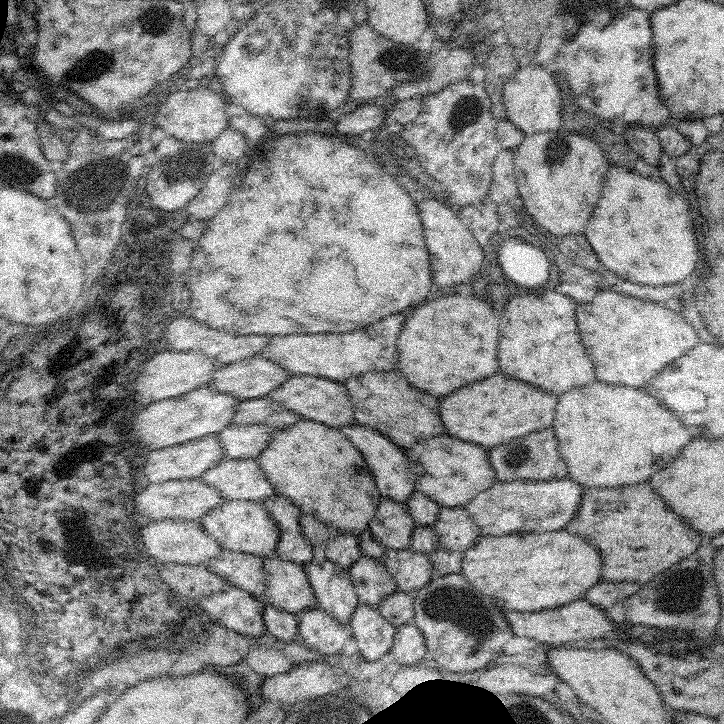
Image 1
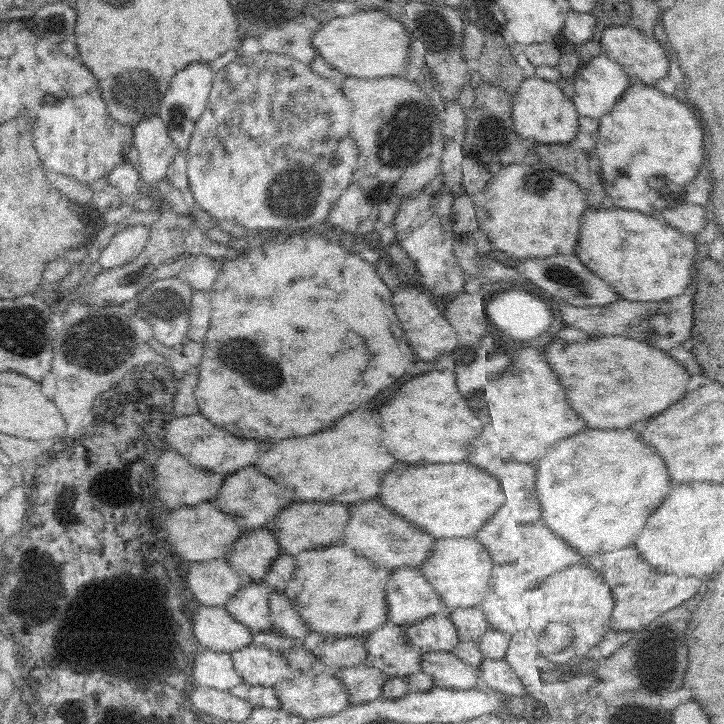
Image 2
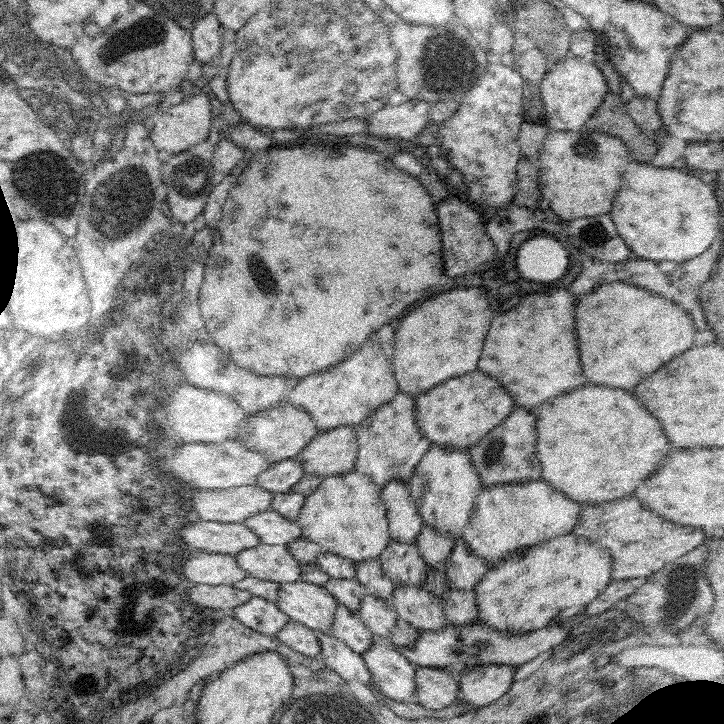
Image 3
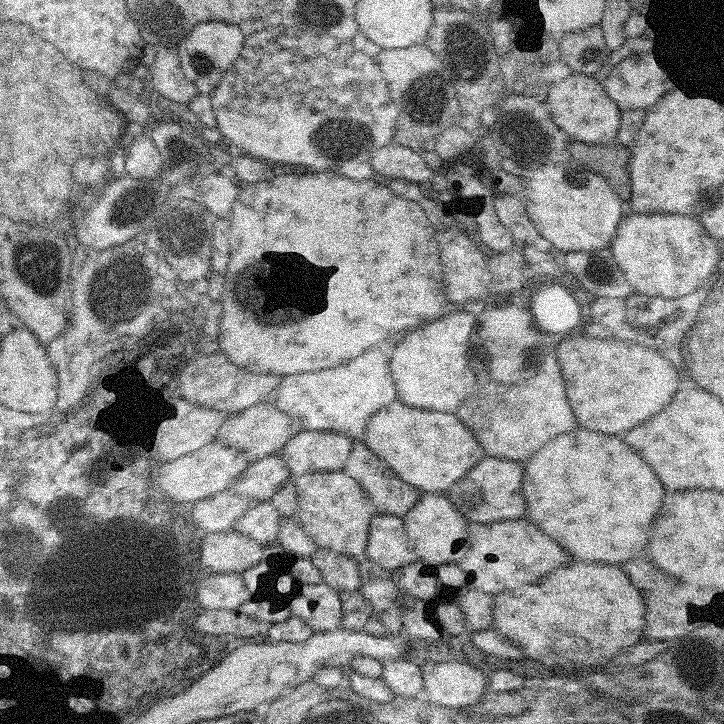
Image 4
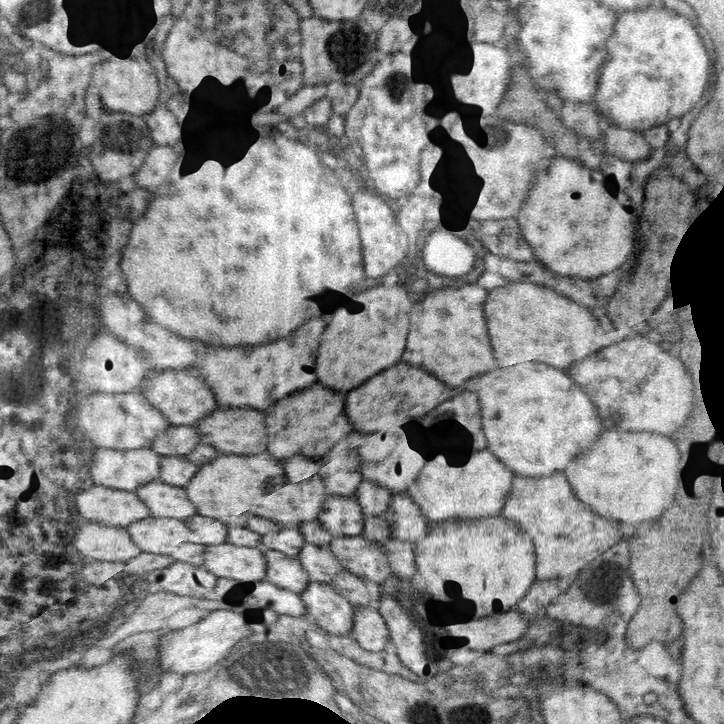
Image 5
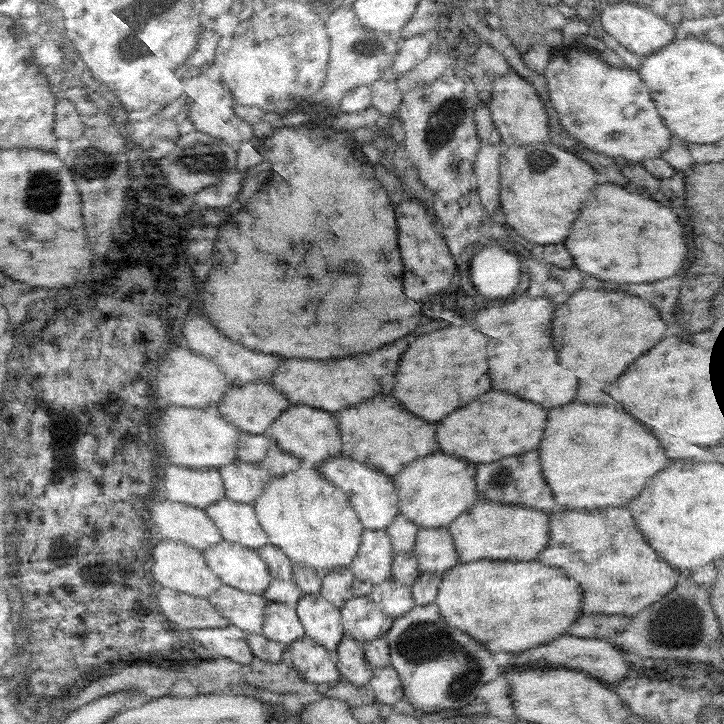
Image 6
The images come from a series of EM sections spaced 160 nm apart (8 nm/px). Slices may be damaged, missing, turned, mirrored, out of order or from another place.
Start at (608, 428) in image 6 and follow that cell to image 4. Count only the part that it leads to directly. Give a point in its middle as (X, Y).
(593, 495)

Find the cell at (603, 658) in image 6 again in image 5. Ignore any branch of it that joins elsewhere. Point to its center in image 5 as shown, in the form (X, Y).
(484, 634)

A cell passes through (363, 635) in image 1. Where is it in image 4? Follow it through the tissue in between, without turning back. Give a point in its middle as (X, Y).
(404, 678)

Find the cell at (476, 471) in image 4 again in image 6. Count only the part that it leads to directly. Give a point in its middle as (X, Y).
(520, 481)

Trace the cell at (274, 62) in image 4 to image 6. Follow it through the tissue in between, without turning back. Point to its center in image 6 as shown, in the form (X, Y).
(276, 60)

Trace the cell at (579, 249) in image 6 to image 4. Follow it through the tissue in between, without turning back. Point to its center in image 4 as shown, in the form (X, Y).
(667, 256)

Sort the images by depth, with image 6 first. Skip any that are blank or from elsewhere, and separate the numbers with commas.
6, 1, 5, 3, 2, 4

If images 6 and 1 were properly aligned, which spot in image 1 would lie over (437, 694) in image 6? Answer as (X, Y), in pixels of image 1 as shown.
(457, 651)

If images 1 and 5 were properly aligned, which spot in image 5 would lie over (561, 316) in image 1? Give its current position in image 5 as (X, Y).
(473, 303)

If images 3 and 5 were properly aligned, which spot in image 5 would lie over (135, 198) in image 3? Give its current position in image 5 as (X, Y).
(60, 155)

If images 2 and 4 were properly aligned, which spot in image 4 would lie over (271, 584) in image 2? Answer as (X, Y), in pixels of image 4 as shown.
(276, 502)

